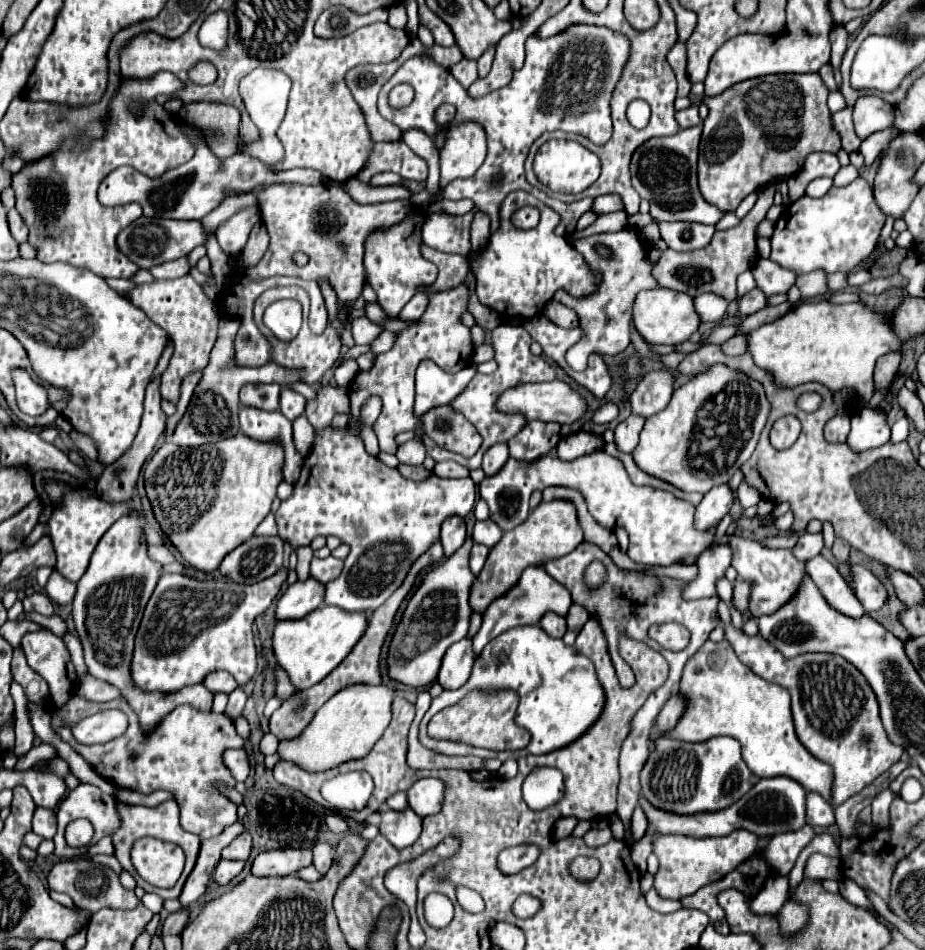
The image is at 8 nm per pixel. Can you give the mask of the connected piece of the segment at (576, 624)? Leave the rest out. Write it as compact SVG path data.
M577 603L571 605L569 613L567 613L567 633L565 633L565 643L567 645L573 645L575 639L577 639L577 633L583 629L585 621L589 619L589 611Z

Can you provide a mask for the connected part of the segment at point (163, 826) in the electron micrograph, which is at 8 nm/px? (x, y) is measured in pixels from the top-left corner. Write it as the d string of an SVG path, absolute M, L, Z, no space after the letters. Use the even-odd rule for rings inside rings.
M171 799L165 801L165 803L161 803L161 805L157 805L157 807L145 807L145 805L121 805L121 803L119 803L119 805L117 805L117 811L119 811L119 815L121 815L121 827L113 833L111 839L113 839L113 845L115 845L115 857L119 859L121 867L123 867L125 871L129 871L129 873L135 877L137 885L143 887L145 891L157 893L157 895L161 895L163 899L177 899L179 893L181 893L181 889L183 889L183 883L185 883L187 875L191 873L191 869L193 869L193 865L195 865L195 861L197 861L199 847L201 847L201 839L199 839L197 835L193 835L193 833L181 829L181 825L179 825L179 807L177 807L177 803L171 801ZM141 837L155 837L155 839L161 839L161 841L169 841L169 843L179 845L179 847L185 851L185 857L187 857L187 859L185 859L185 871L181 873L181 877L179 877L179 881L175 883L175 887L171 887L171 889L153 887L153 885L149 885L147 881L143 881L143 879L139 877L137 869L135 869L133 863L131 863L129 851L131 851L131 845L133 845L137 839L141 839Z

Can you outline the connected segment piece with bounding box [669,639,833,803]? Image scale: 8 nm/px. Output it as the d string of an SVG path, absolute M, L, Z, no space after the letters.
M727 639L713 643L707 641L685 665L681 677L681 693L687 699L687 709L681 721L669 731L669 737L689 743L709 741L713 737L729 735L741 743L743 759L753 775L757 777L789 777L803 785L805 791L819 793L831 803L833 769L831 765L817 761L797 739L791 719L791 697L789 693L757 677L745 667Z

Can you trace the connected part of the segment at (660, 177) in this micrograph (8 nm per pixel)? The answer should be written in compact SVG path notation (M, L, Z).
M702 124L679 129L669 137L653 137L645 141L631 159L633 187L641 199L649 201L649 215L655 223L661 221L695 221L715 225L723 213L705 203L697 187L697 155L702 135Z

